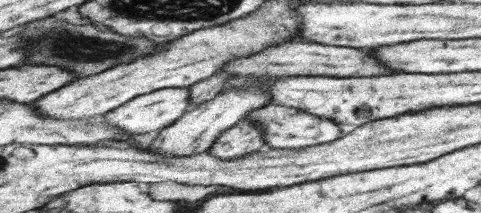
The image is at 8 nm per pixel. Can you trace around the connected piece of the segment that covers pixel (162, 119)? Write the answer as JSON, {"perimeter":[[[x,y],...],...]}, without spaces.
{"perimeter":[[[163,88],[132,99],[115,111],[106,114],[108,120],[128,131],[128,134],[144,134],[152,130],[171,127],[192,108],[191,89]]]}

